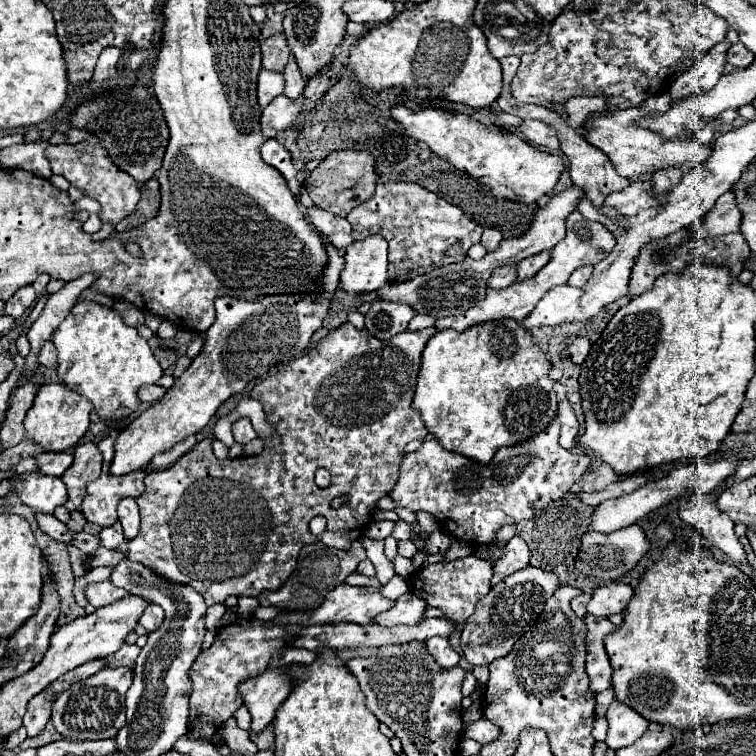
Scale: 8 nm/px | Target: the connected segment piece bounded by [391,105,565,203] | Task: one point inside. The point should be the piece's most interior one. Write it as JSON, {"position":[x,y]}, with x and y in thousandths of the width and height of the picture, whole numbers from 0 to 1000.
{"position":[634,198]}

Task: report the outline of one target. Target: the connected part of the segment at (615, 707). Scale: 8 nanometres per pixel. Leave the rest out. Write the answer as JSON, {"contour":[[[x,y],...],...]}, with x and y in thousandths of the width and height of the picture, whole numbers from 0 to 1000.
{"contour":[[[811,927],[806,933],[800,948],[806,954],[806,970],[800,978],[806,991],[819,991],[819,988],[835,985],[858,962],[856,951],[851,951],[845,943],[840,943],[835,935],[824,933],[821,927]]]}

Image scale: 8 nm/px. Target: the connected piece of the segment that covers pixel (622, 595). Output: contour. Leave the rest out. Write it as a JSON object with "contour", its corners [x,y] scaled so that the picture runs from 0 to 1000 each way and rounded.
{"contour":[[[808,771],[790,776],[776,798],[776,811],[787,816],[806,816],[811,811],[824,811],[832,792],[837,787],[835,774],[829,771]]]}

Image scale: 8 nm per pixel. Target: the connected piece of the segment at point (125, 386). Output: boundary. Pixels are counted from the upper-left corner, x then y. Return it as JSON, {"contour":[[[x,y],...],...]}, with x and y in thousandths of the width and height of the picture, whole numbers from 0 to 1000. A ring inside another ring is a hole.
{"contour":[[[104,398],[94,417],[78,430],[67,448],[78,467],[78,499],[86,509],[112,522],[131,554],[160,557],[181,544],[181,515],[189,507],[205,507],[216,491],[202,464],[179,433],[165,430],[152,409],[126,398]]]}

